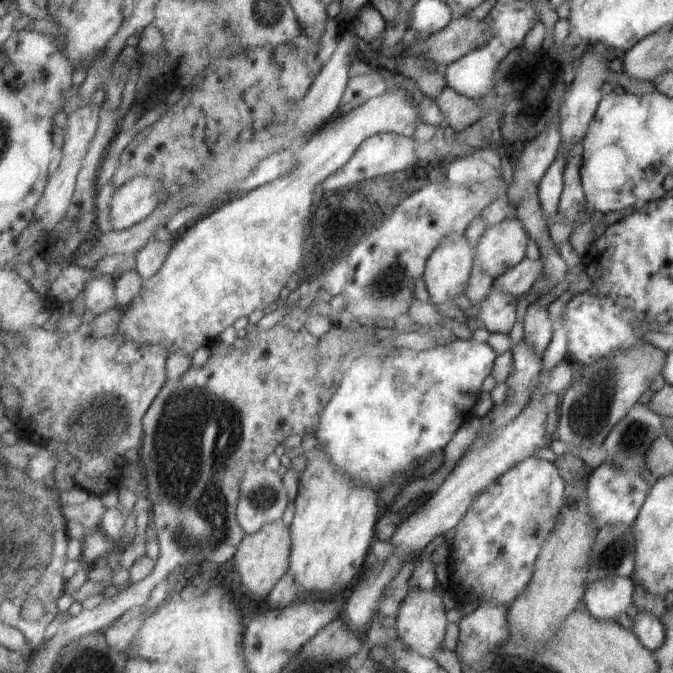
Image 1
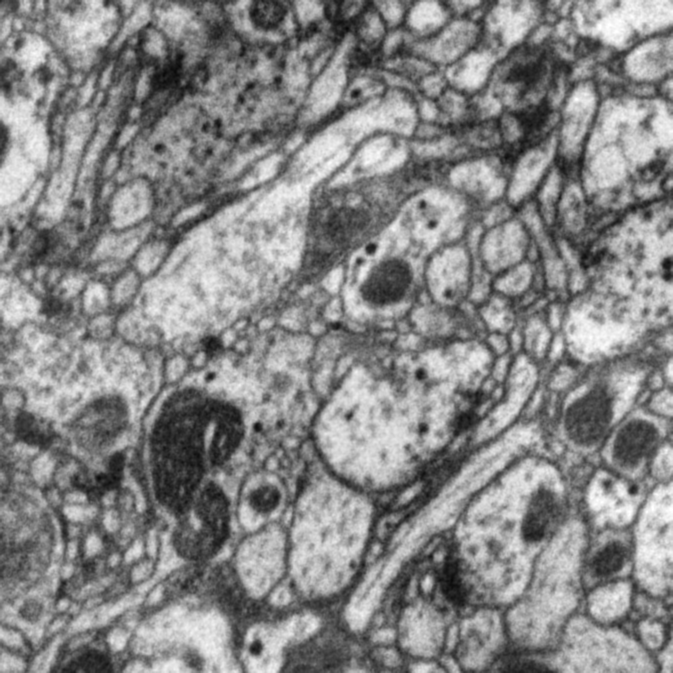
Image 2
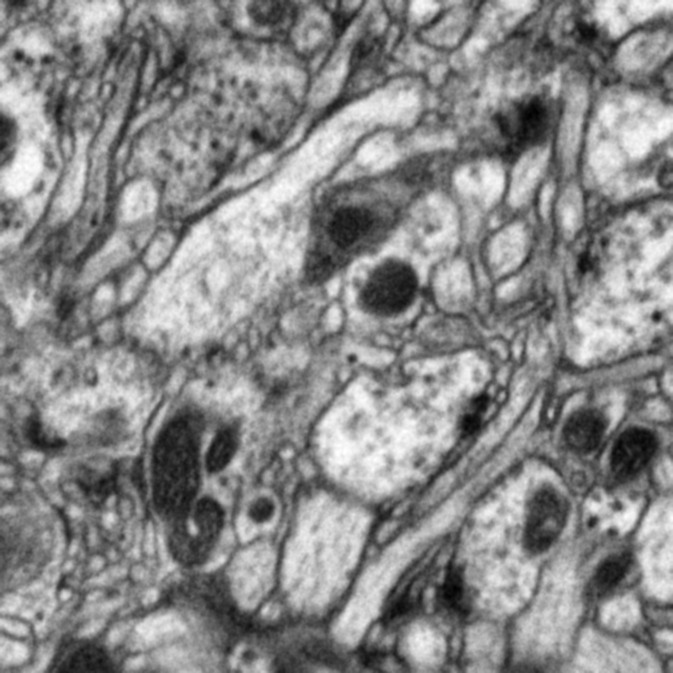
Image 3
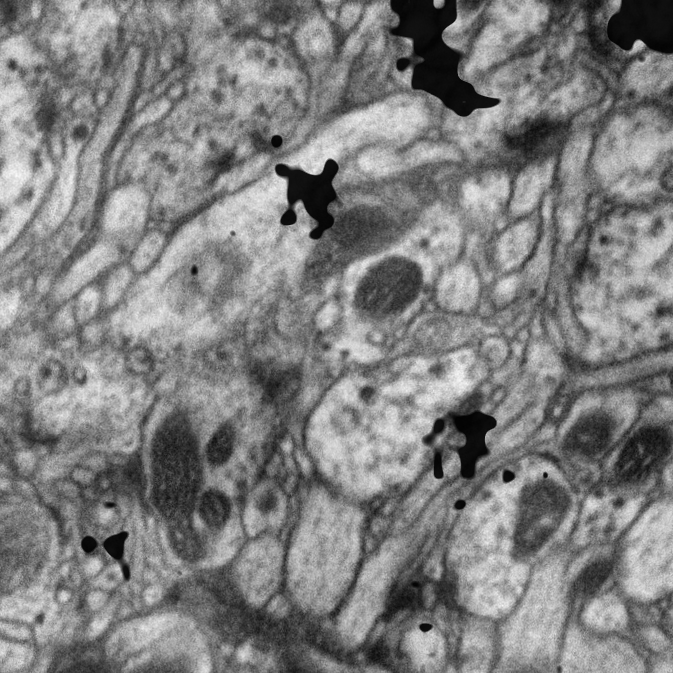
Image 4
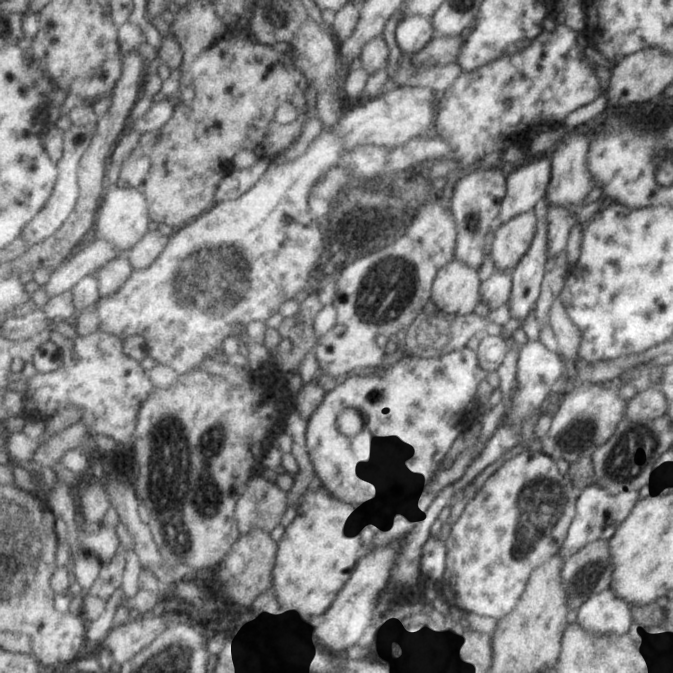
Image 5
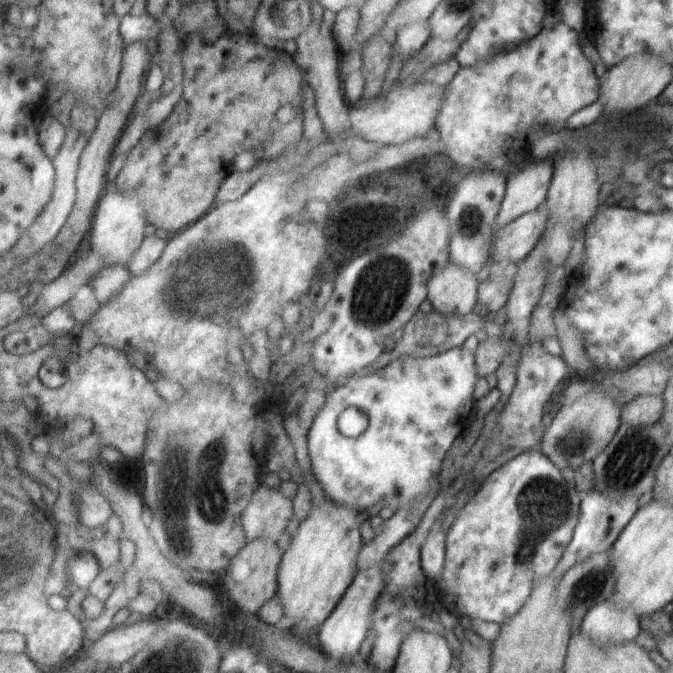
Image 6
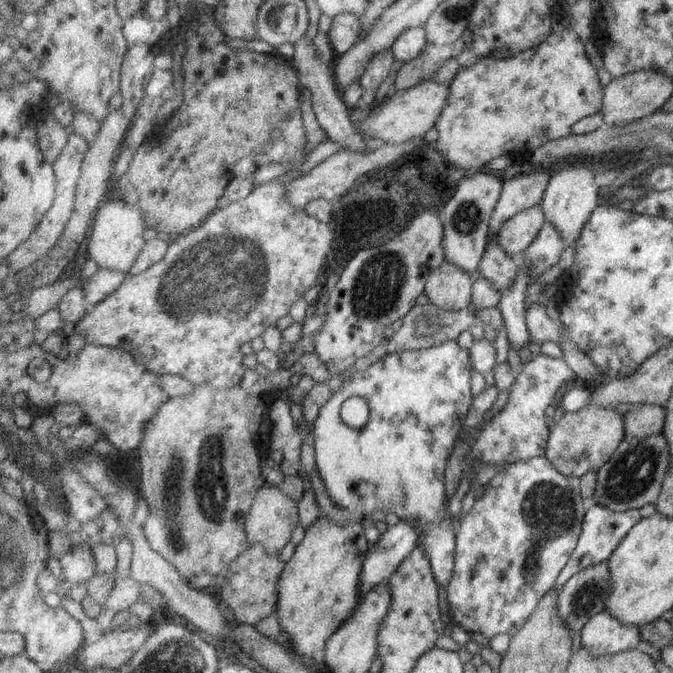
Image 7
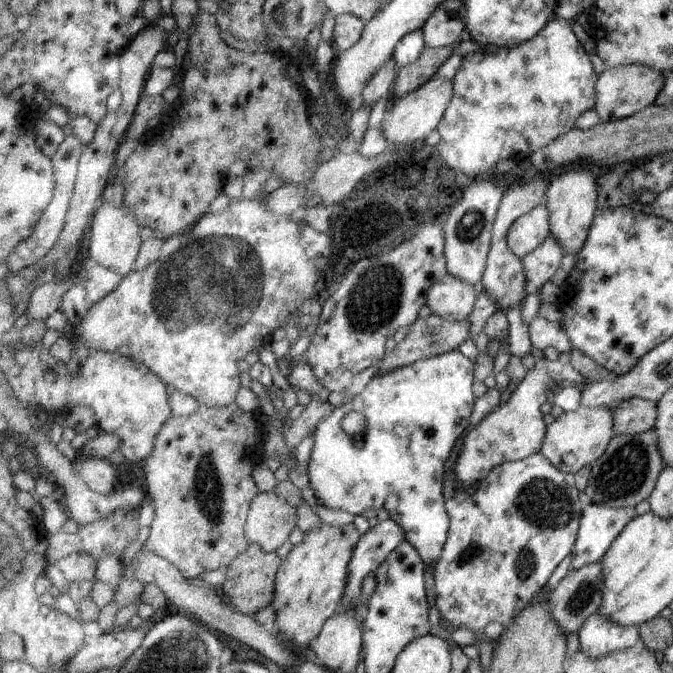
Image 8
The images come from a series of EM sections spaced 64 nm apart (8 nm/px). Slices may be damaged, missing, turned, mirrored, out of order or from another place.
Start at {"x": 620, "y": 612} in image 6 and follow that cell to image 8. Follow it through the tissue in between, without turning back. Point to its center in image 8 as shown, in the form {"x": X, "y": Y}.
{"x": 599, "y": 637}

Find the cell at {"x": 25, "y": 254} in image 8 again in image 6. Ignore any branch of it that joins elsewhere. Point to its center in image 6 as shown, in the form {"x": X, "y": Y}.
{"x": 51, "y": 224}

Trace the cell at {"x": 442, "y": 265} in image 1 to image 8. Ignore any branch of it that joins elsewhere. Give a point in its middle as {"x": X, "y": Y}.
{"x": 452, "y": 299}

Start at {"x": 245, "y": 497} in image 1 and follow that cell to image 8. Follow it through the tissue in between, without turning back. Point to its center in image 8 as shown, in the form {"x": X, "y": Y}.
{"x": 272, "y": 518}

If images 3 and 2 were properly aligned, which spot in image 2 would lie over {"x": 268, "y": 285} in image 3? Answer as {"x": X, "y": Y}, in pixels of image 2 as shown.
{"x": 267, "y": 287}

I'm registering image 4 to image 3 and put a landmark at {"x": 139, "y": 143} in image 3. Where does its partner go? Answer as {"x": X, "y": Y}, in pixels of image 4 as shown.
{"x": 133, "y": 146}

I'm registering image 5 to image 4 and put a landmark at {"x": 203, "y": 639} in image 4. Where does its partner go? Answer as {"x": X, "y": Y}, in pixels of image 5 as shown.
{"x": 194, "y": 638}

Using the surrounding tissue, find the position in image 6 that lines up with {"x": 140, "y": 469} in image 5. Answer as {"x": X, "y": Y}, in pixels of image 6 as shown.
{"x": 147, "y": 478}

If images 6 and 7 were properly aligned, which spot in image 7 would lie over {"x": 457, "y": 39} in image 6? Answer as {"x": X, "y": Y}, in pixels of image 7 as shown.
{"x": 458, "y": 42}

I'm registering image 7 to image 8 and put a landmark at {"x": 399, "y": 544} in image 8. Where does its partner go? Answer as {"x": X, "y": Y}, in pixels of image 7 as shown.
{"x": 409, "y": 554}

